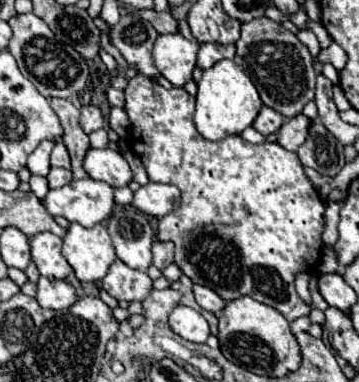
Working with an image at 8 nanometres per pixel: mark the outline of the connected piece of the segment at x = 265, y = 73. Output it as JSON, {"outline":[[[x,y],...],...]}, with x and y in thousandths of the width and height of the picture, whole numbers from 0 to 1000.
{"outline":[[[738,42],[677,63],[655,162],[716,225],[733,272],[783,293],[794,309],[838,298],[844,277],[877,251],[877,178],[855,120],[838,115],[833,99],[788,63]]]}

